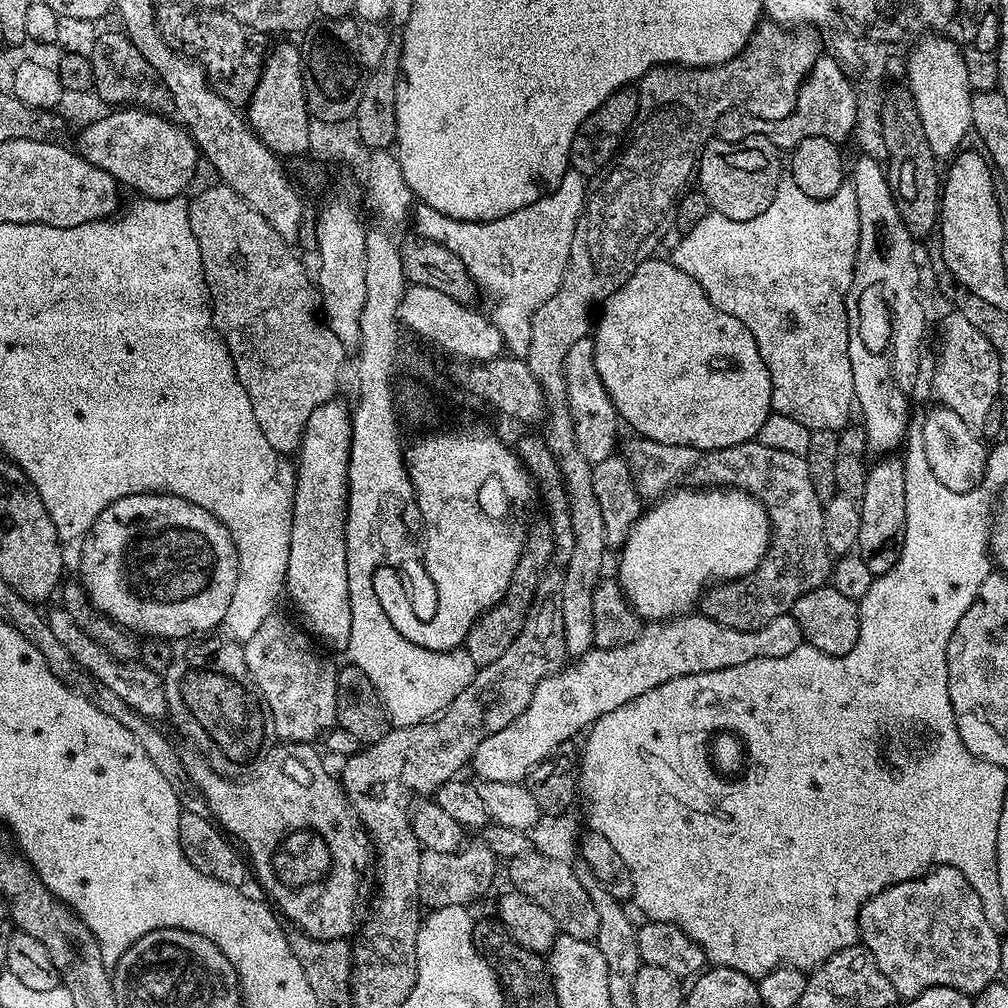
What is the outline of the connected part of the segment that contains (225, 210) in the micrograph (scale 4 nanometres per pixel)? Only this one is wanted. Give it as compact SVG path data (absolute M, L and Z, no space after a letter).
M216 182L213 188L204 188L196 197L191 197L188 213L200 247L204 281L210 297L211 323L228 347L236 376L250 398L258 426L268 436L268 441L276 445L277 452L295 453L314 410L337 395L336 387L340 384L346 355L344 344L324 322L320 294L313 277L288 249L289 241L277 234L274 226L270 226L270 222L266 222L266 218L262 218L262 214L251 208L235 190L223 182Z

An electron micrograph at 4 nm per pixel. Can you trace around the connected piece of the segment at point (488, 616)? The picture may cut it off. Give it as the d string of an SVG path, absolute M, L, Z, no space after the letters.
M543 519L540 520L534 521L530 526L527 525L524 548L520 552L518 566L514 566L514 578L510 578L510 586L506 590L506 594L493 608L486 610L478 617L474 626L470 626L468 637L464 639L462 647L464 651L470 654L470 658L475 662L477 669L490 666L490 662L502 658L502 654L506 650L510 650L514 638L518 638L518 634L522 634L522 626L530 614L532 602L541 587L540 579L543 578L548 564L550 565L552 549L556 547L552 525Z

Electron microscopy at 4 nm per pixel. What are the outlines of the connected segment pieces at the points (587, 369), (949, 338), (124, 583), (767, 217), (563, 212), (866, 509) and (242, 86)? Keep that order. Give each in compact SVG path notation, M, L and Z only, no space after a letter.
M585 338L570 346L564 363L564 377L568 409L574 418L574 434L578 438L578 450L582 450L582 455L592 465L610 458L618 448L618 440L616 444L618 417L614 402L606 386L602 386L602 378L598 378L598 370L594 366L594 339Z
M952 310L949 313L944 320L944 325L940 328L940 357L936 360L936 373L932 376L932 384L936 387L937 398L940 399L937 401L943 407L954 410L954 414L958 414L958 418L962 418L962 422L980 426L983 425L986 414L990 414L990 410L997 407L998 404L1000 358L992 343L979 330L975 329L961 312Z
M143 492L142 494L123 496L118 498L118 502L106 506L106 510L102 510L102 514L98 514L94 526L90 529L88 535L83 537L83 544L84 549L80 552L80 576L78 576L78 580L87 590L88 596L92 600L93 609L99 612L101 616L108 617L133 634L169 642L177 642L176 640L182 639L183 636L196 638L201 634L211 633L208 632L211 628L217 627L219 629L223 625L226 610L230 606L230 598L234 598L234 586L238 582L238 566L240 563L238 562L236 547L226 530L226 526L222 526L218 522L218 518L214 518L214 514L202 510L202 506L194 506L194 502L186 502L182 498L171 496L165 492Z
M784 178L780 181L774 202L770 202L768 209L762 214L758 214L758 218L731 220L722 214L709 211L708 216L702 218L702 222L698 222L698 226L694 226L689 232L683 233L679 239L676 249L670 253L672 264L678 266L678 270L690 274L690 278L694 278L694 282L706 293L710 302L714 306L718 306L718 310L738 318L738 322L742 322L746 326L746 330L750 330L750 334L754 334L754 338L758 342L758 350L766 362L768 373L772 376L772 412L794 418L794 422L802 422L802 426L812 429L813 432L830 430L839 433L849 423L848 415L851 412L853 415L856 398L854 394L854 370L850 366L846 290L852 284L852 275L856 269L856 251L860 241L860 227L858 226L856 196L851 187L845 186L838 189L828 200L815 200L806 194L802 194L802 190L798 190L798 186L791 178Z
M570 170L553 192L538 198L538 202L530 202L530 206L497 220L459 220L442 214L442 210L434 210L429 204L420 202L415 205L414 220L416 216L416 228L420 231L417 233L425 240L446 246L446 250L453 252L464 263L464 269L470 274L473 285L479 291L481 288L492 303L487 319L500 331L500 338L504 340L507 351L517 358L528 355L530 326L538 306L542 306L542 302L546 302L546 298L553 296L562 286L564 271L572 256L572 243L578 239L589 187L585 173Z
M888 454L881 464L873 463L868 469L864 495L860 497L860 517L862 526L858 529L856 543L858 555L870 566L874 574L888 572L896 563L900 541L906 522L906 482L904 462L899 455Z
M156 8L156 22L165 40L179 46L195 63L208 73L218 95L234 106L247 105L264 66L266 48L250 35L227 11L211 8Z

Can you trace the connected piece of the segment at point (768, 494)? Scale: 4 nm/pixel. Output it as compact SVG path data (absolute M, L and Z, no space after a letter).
M633 435L631 439L632 440L626 441L625 444L623 441L622 455L624 461L630 466L630 474L632 475L634 486L636 487L636 493L638 493L645 501L655 502L659 500L660 497L667 496L669 492L676 491L677 488L687 488L689 486L695 486L698 488L711 488L713 486L719 486L722 488L740 488L743 492L751 494L752 497L764 507L766 514L768 515L768 521L772 523L772 540L768 543L768 549L762 558L762 562L750 574L746 574L742 578L738 578L737 580L725 580L717 583L715 586L709 587L707 591L703 593L702 599L698 605L699 611L703 613L703 615L708 616L714 622L718 622L722 626L733 628L734 630L758 630L762 626L766 626L766 622L770 622L774 618L789 615L794 606L794 602L798 602L798 598L802 598L802 594L810 594L810 590L823 588L829 583L834 557L832 551L826 546L826 534L822 534L822 514L824 513L824 505L818 498L818 494L814 494L814 482L810 482L810 466L804 461L802 456L799 456L798 454L786 454L786 450L774 450L770 446L762 446L759 439L748 440L744 444L730 446L729 448L723 448L722 450L714 450L713 452L698 450L697 448L691 448L690 446L674 446L673 444L654 442L653 440L647 440L645 436Z

